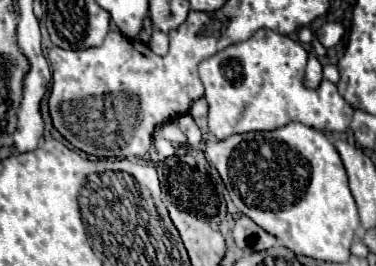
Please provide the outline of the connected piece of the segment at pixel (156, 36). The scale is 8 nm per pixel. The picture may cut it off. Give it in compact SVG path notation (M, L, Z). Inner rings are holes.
M154 31L152 41L150 41L150 49L156 51L158 55L164 55L168 51L168 35L164 31Z

